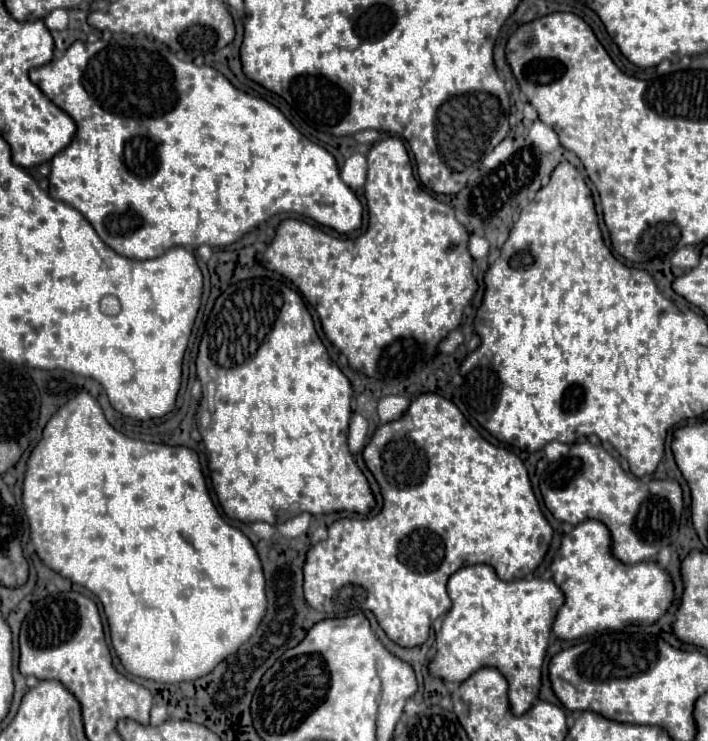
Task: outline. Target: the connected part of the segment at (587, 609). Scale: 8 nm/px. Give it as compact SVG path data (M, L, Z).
M595 519L583 521L575 525L571 533L563 535L561 545L549 565L553 573L553 581L565 595L565 603L561 605L553 621L553 633L559 639L577 639L595 631L621 629L625 625L635 625L635 623L649 625L649 623L655 623L669 609L671 599L673 599L673 585L671 585L669 575L655 561L625 565L611 555L609 547L611 547L609 531L601 521L595 521Z

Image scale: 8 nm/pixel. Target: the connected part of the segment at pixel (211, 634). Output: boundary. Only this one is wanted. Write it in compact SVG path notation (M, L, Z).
M81 391L69 403L59 407L57 413L45 425L43 435L45 437L35 445L35 449L27 459L27 471L23 479L23 509L29 519L31 543L39 559L59 575L71 579L81 587L87 587L93 595L97 595L107 615L115 653L121 665L125 667L125 671L129 671L131 675L153 679L159 683L177 683L177 681L193 681L211 673L217 667L217 663L221 663L225 657L235 653L257 631L257 625L265 615L267 597L265 597L265 577L261 571L261 561L257 557L257 551L239 529L227 525L219 517L217 509L211 503L211 497L207 495L197 453L187 447L169 447L163 443L161 445L145 443L145 441L135 441L131 437L125 437L123 433L115 431L107 423L99 403L87 391Z

